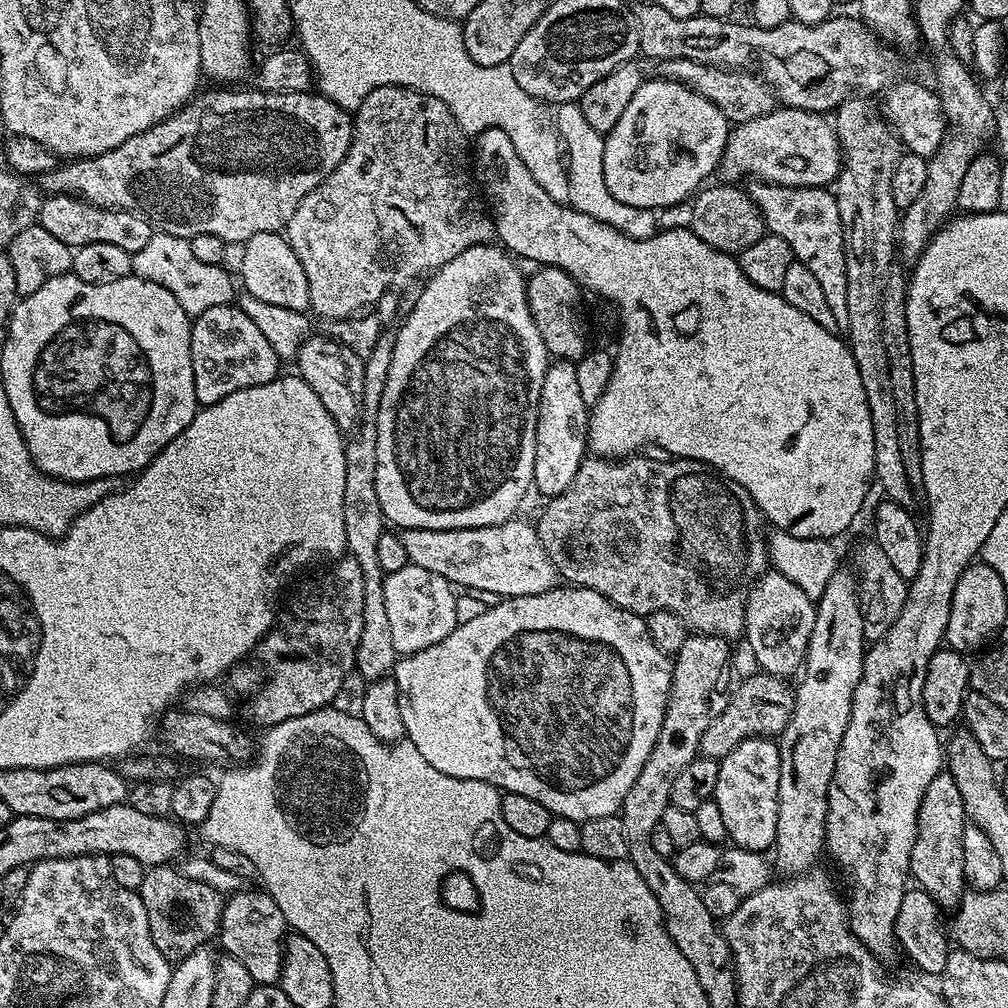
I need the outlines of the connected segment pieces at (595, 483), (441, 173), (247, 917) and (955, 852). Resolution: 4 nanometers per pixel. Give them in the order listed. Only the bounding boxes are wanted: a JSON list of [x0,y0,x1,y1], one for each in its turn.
[[534,454,770,642],[286,86,497,322],[218,890,286,985],[908,770,966,910]]

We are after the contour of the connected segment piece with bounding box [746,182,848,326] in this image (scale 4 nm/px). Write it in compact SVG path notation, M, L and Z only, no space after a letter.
M752 182L747 185L746 191L758 206L764 219L765 229L773 236L786 238L790 242L795 263L806 266L818 278L823 292L826 293L826 302L830 310L834 310L837 325L847 325L846 318L846 254L844 253L844 235L842 234L842 218L838 214L838 202L835 195L828 188L791 188L777 184Z

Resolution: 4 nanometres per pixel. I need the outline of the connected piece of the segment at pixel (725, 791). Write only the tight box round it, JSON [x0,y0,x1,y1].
[715,736,780,853]

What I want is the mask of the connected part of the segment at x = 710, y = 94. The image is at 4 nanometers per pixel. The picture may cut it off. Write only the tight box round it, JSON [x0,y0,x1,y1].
[658,58,774,120]

